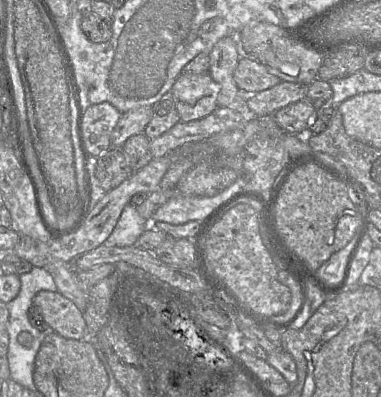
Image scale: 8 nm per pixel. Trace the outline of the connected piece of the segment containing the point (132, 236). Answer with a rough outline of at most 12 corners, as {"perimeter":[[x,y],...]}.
{"perimeter":[[126,205],[103,245],[132,246],[149,226]]}

